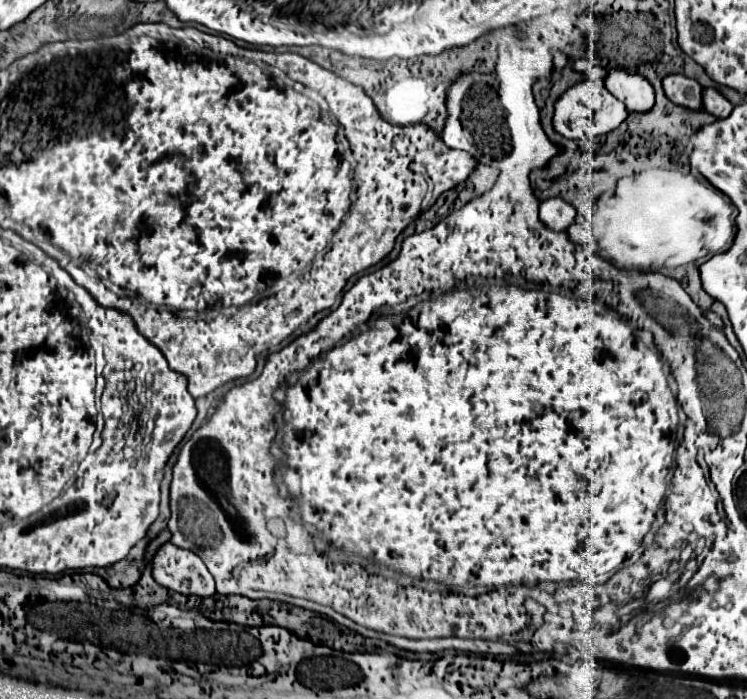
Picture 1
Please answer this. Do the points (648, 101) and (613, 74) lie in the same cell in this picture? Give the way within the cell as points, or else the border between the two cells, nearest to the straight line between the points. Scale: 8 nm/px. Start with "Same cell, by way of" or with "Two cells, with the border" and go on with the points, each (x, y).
Same cell, by way of (632, 90)

